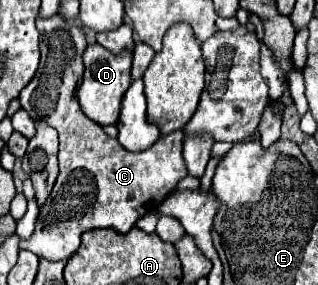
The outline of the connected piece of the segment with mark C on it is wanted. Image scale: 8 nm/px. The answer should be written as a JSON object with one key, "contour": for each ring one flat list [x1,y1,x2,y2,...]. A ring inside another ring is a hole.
{"contour":[[38,16,36,26,42,36,42,40,40,40,42,60,40,60,40,68,38,68,34,80,20,92,20,104,34,122,42,120,58,132,58,136,60,136,60,152,58,152,60,174,58,174,58,180,54,184,50,198,40,208,38,218,44,218,44,220,38,220,32,238,20,240,20,248,32,250,36,256,46,256,50,260,68,260,74,254,74,250,78,248,82,232,92,230,92,228,114,228,116,232,126,234,138,218,152,212,154,208,158,208,158,204,162,204,162,200,166,200,166,196,170,196,170,192,176,190,176,184,188,174,184,158,182,158,182,136,184,134,180,130,174,134,166,134,166,136,158,138,154,142,154,146,150,146,148,150,142,150,142,152,124,150,116,138,106,136,102,126,92,122,90,118,86,118,78,106,76,88,82,82,82,74,84,74,82,54,88,44,82,26,78,26,72,20,66,20,62,16,50,16,50,18]]}

